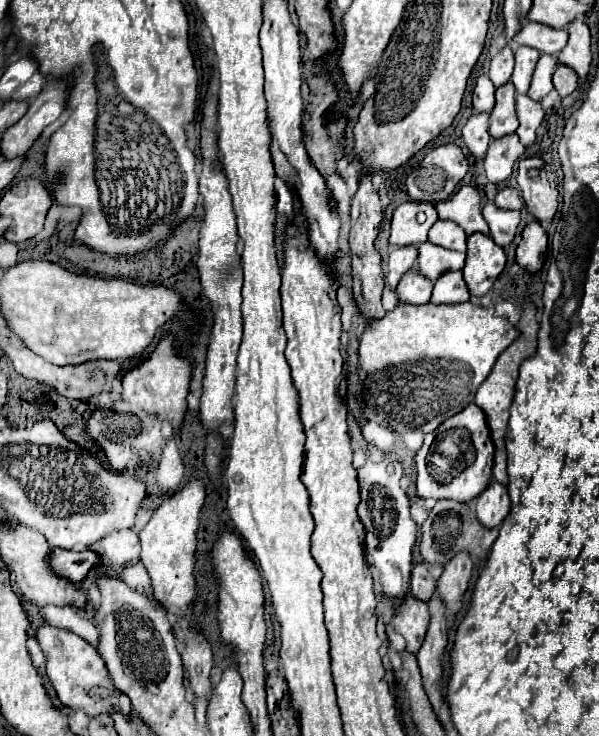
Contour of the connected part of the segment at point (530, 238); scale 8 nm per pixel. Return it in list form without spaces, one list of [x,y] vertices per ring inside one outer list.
[[[538,220],[530,222],[522,230],[522,240],[516,248],[518,264],[528,272],[538,272],[544,264],[548,250],[548,236],[546,230],[540,226]]]

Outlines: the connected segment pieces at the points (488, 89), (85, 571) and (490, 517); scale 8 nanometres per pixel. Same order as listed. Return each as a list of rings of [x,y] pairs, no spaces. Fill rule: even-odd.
[[[482,74],[476,82],[476,88],[474,88],[474,110],[476,112],[492,112],[494,108],[494,84],[490,82],[490,78],[486,74]]]
[[[56,548],[52,550],[52,556],[50,556],[52,570],[76,584],[82,582],[90,574],[90,570],[94,570],[98,564],[100,564],[100,556],[94,550],[72,552],[72,550]]]
[[[492,480],[486,492],[482,492],[482,496],[476,500],[476,518],[484,528],[498,528],[508,516],[508,508],[510,498],[506,486]]]

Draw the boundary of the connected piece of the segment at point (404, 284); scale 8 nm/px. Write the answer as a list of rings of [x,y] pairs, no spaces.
[[[410,268],[398,282],[398,296],[400,302],[406,304],[426,304],[430,302],[432,288],[434,288],[432,280],[424,278],[416,268]]]

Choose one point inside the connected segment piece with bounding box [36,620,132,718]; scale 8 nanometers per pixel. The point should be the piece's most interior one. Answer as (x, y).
(75, 668)

